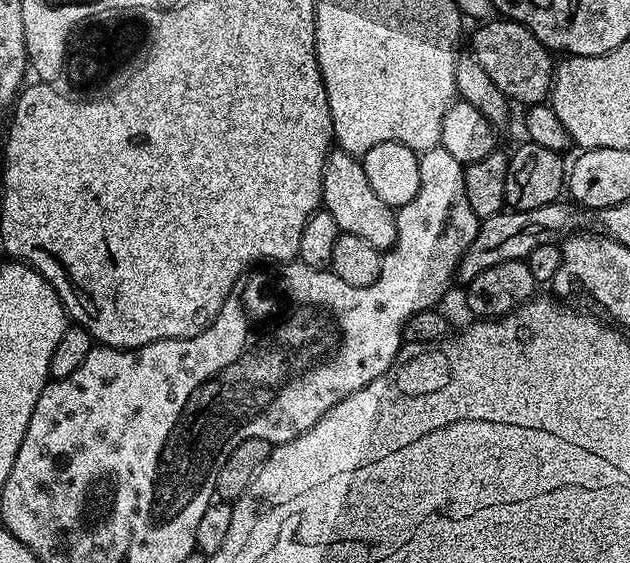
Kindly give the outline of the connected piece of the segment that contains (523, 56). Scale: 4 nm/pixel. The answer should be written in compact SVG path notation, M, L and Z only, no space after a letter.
M494 18L476 25L473 32L471 55L483 66L487 78L503 90L510 101L521 103L521 106L540 104L550 99L553 90L553 73L555 60L552 60L550 49L531 34L521 24L504 18Z

